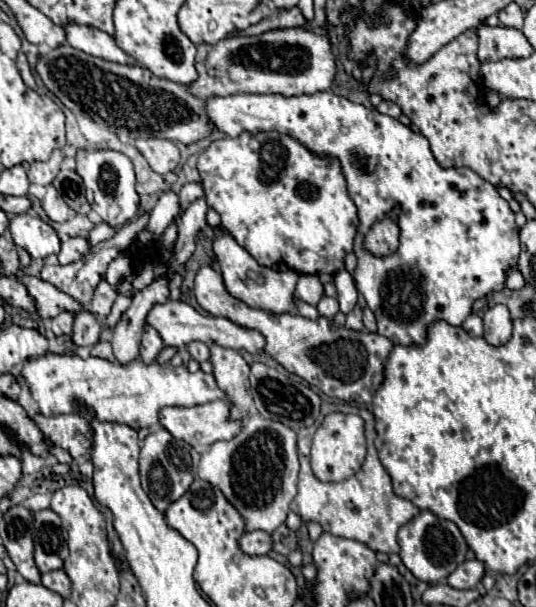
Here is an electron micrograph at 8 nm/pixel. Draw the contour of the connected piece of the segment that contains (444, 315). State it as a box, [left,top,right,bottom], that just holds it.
[206,92,520,346]

